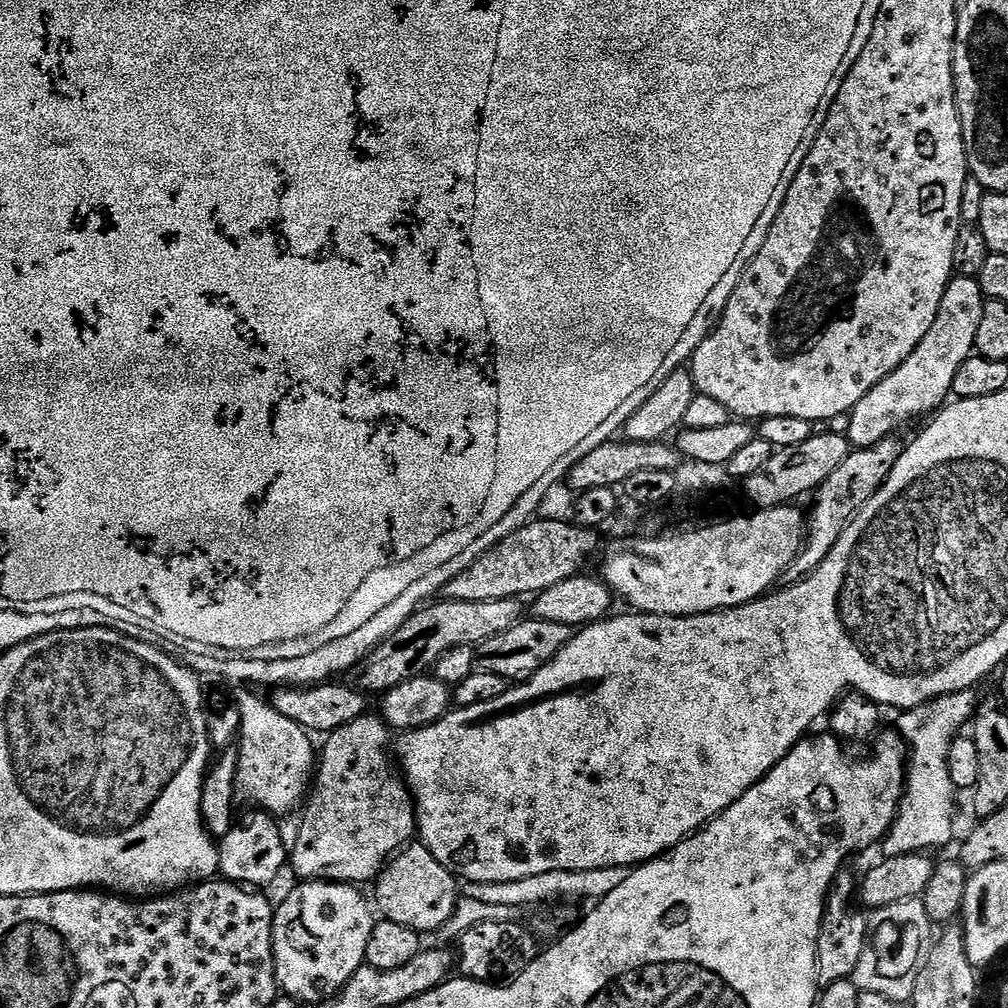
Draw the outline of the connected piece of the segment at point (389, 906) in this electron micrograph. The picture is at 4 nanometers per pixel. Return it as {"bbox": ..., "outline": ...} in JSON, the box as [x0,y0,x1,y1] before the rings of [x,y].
{"bbox":[374,842,458,934],"outline":[[[409,842],[385,864],[384,869],[374,881],[376,887],[375,907],[380,907],[379,915],[390,922],[398,922],[398,926],[410,926],[410,930],[421,934],[427,932],[439,933],[443,929],[444,923],[450,918],[450,914],[454,914],[454,906],[458,899],[458,883],[457,877],[446,866],[442,866],[442,862],[438,862],[438,858],[434,858],[434,854],[430,854],[427,846],[419,842]]]}

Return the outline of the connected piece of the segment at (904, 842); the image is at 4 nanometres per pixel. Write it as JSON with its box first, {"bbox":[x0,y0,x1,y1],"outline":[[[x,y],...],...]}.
{"bbox":[882,688,977,854],"outline":[[[971,688],[934,698],[925,704],[903,709],[899,713],[898,731],[906,745],[906,775],[900,810],[887,836],[882,841],[883,851],[899,854],[919,849],[920,844],[948,844],[952,840],[952,815],[956,812],[958,789],[950,782],[948,755],[950,746],[961,735],[964,723],[977,715],[977,693]]]}

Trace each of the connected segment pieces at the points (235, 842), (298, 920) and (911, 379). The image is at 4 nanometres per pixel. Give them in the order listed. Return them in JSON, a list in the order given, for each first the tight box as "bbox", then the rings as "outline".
[{"bbox":[218,808,288,888],"outline":[[[259,808],[249,809],[218,842],[219,873],[233,883],[250,888],[263,888],[272,883],[287,865],[288,846],[282,838],[279,822],[272,814]]]},{"bbox":[272,880,376,1002],"outline":[[[327,880],[301,881],[300,883],[297,883],[297,885],[298,886],[292,889],[288,896],[281,904],[278,904],[273,911],[272,945],[274,946],[277,985],[285,995],[292,996],[295,1000],[310,1002],[327,1000],[340,991],[342,986],[344,986],[346,982],[349,981],[350,977],[353,976],[355,970],[363,967],[367,943],[370,940],[370,934],[373,933],[373,926],[376,920],[374,914],[372,916],[370,912],[370,910],[372,911],[371,905],[369,904],[368,906],[365,898],[361,894],[363,891],[355,885],[334,883]]]},{"bbox":[846,275,985,449],"outline":[[[957,275],[948,283],[946,294],[942,294],[942,302],[938,306],[938,318],[934,318],[934,326],[926,330],[926,338],[918,342],[914,354],[910,354],[898,370],[882,378],[878,386],[869,390],[862,402],[852,407],[847,417],[846,437],[853,449],[869,448],[887,436],[896,436],[899,428],[914,423],[919,416],[931,417],[945,407],[958,366],[973,355],[976,347],[978,322],[982,318],[985,299],[979,279]]]}]

